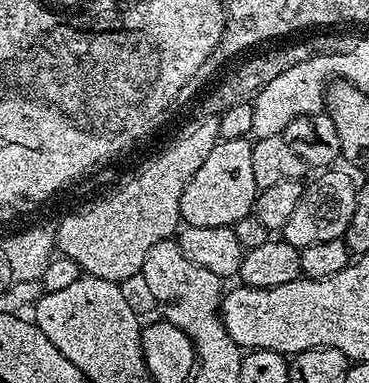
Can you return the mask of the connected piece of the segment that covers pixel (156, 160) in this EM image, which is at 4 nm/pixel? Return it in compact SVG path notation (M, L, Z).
M194 127L194 135L186 135L186 143L172 143L163 151L150 155L134 171L131 179L119 185L118 191L66 215L56 226L56 247L61 254L76 261L79 272L95 275L104 281L120 284L126 278L139 274L144 265L144 257L148 257L148 249L160 241L171 238L179 230L182 214L180 213L180 193L184 193L184 185L192 181L192 173L204 165L208 153L214 146L210 144L210 127Z

